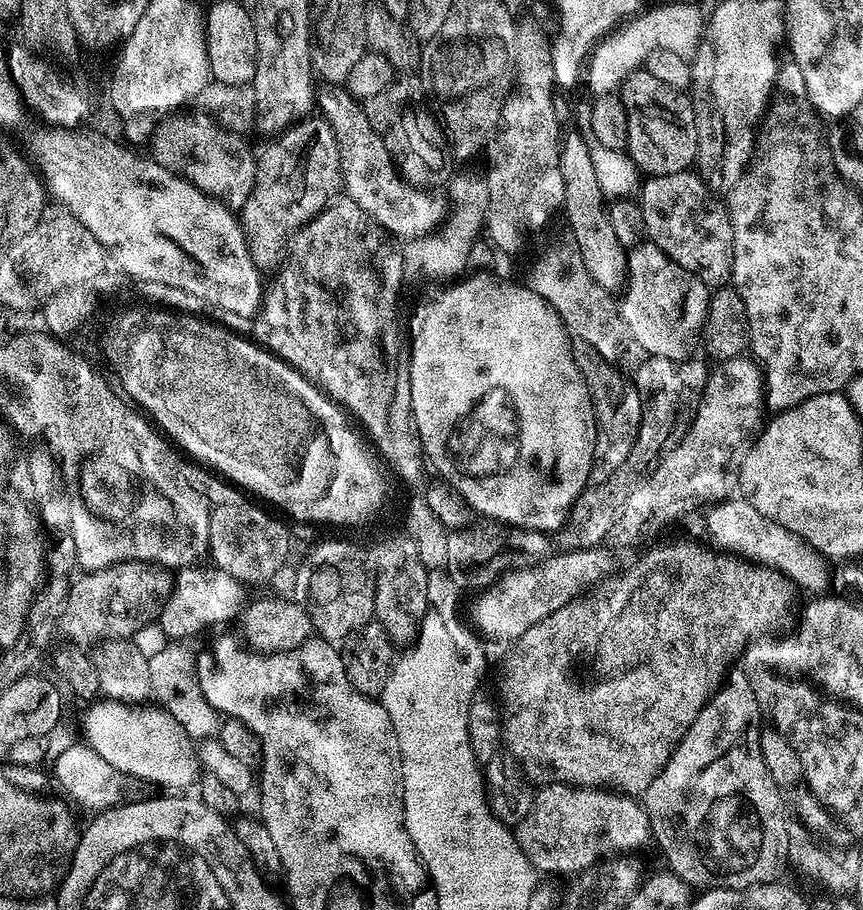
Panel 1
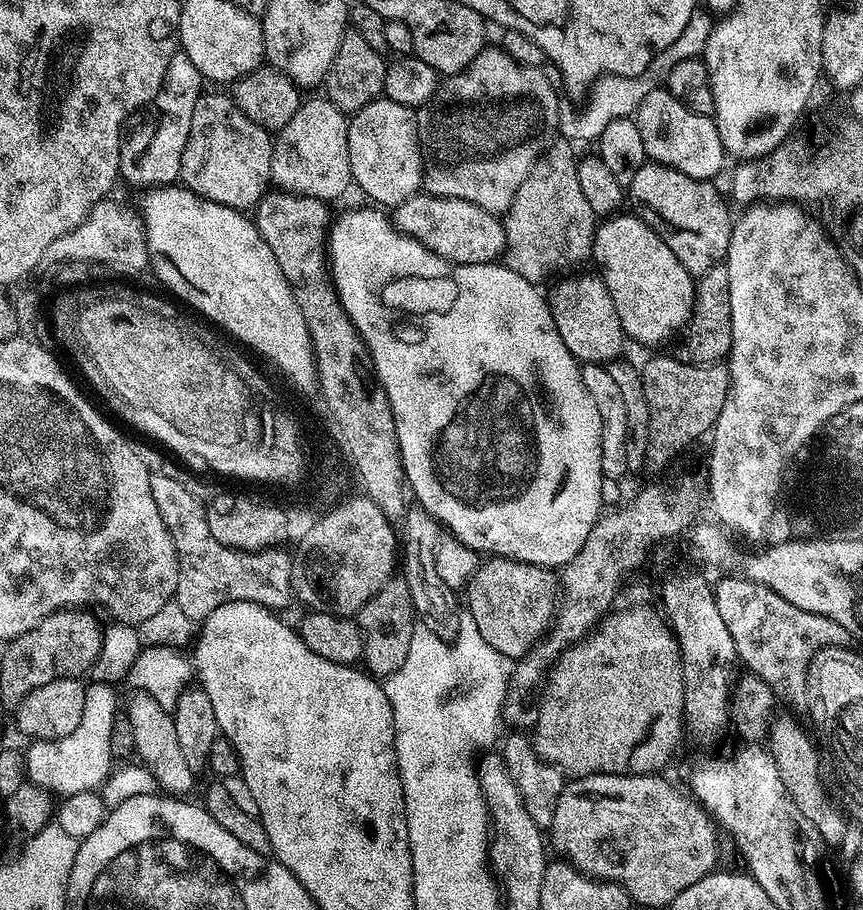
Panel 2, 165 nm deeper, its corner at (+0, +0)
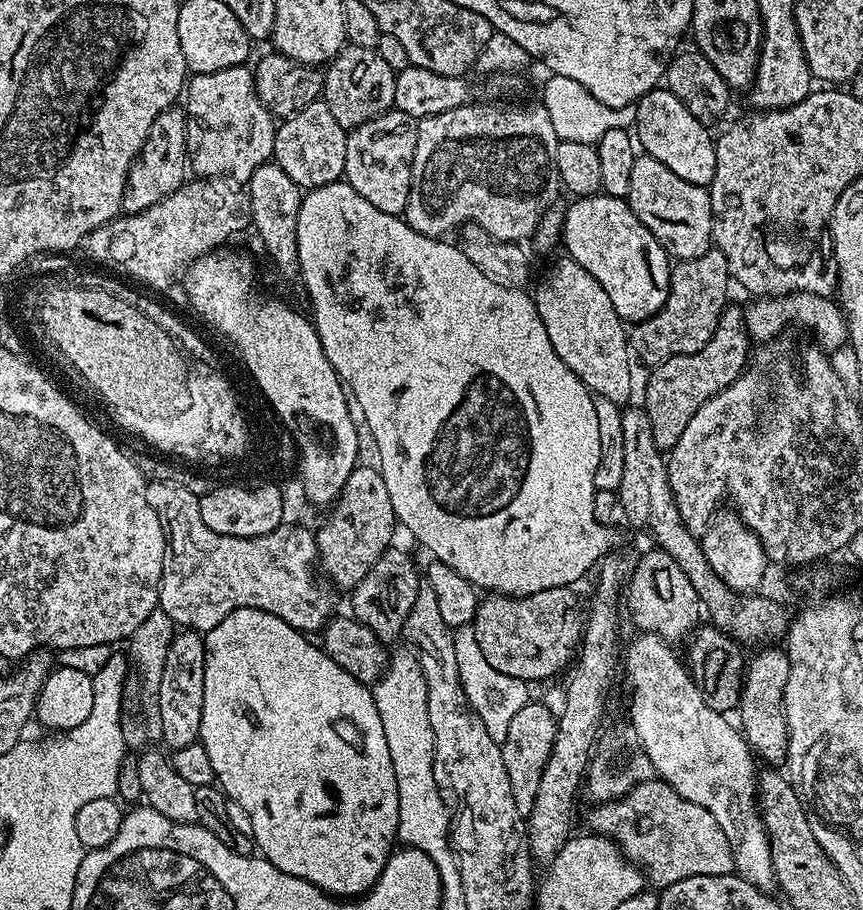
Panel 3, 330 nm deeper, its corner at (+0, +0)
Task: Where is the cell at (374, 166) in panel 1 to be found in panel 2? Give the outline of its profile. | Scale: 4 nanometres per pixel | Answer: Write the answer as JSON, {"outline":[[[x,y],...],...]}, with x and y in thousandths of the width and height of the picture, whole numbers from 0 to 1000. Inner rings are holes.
{"outline":[[[483,213],[458,225],[457,245],[461,255],[483,264],[523,290],[568,290],[585,276],[589,255],[569,233],[531,218]]]}

